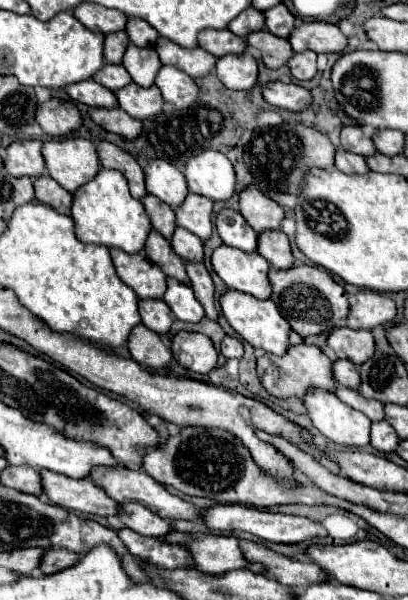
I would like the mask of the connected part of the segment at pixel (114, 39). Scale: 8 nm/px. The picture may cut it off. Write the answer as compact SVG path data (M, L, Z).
M117 31L117 33L105 35L105 59L107 59L107 63L121 65L125 49L129 47L129 43L131 41L129 41L125 31Z

